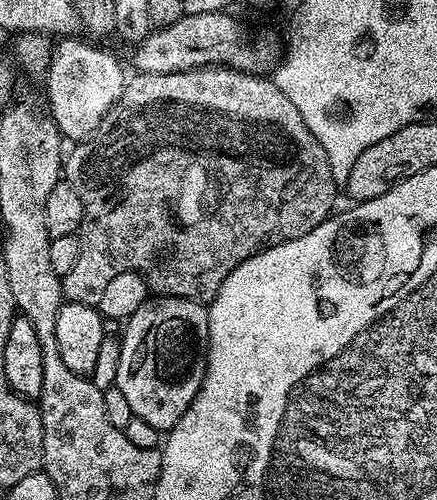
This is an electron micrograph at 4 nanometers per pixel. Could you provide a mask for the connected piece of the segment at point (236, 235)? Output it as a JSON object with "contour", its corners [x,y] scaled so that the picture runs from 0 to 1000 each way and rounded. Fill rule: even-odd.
{"contour":[[[481,130],[455,134],[449,142],[307,148],[288,164],[277,192],[256,218],[236,234],[229,260],[204,276],[183,280],[169,294],[176,296],[160,310],[156,304],[144,326],[146,364],[167,372],[172,386],[181,386],[181,402],[190,410],[190,442],[181,464],[185,474],[181,522],[172,522],[162,546],[153,546],[140,560],[142,592],[162,606],[222,614],[249,564],[272,554],[272,546],[293,542],[330,550],[336,572],[352,592],[410,590],[439,594],[453,602],[485,600],[515,556],[549,526],[604,502],[613,492],[627,494],[712,466],[712,458],[721,458],[767,422],[762,404],[771,398],[776,366],[762,348],[748,306],[703,258],[684,218],[675,218],[675,210],[666,210],[666,202],[657,202],[657,194],[638,186],[622,156],[600,154],[588,146],[563,146],[513,130]]]}

